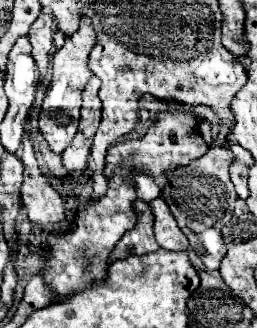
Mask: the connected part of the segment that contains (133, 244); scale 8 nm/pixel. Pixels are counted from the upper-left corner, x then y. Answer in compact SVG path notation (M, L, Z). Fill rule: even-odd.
M136 200L134 204L134 212L138 214L138 220L136 220L136 226L132 230L128 230L120 240L118 240L118 256L112 256L114 258L126 258L128 254L150 254L150 252L156 252L160 246L154 238L154 232L152 232L152 212L148 208L146 202L140 202Z

